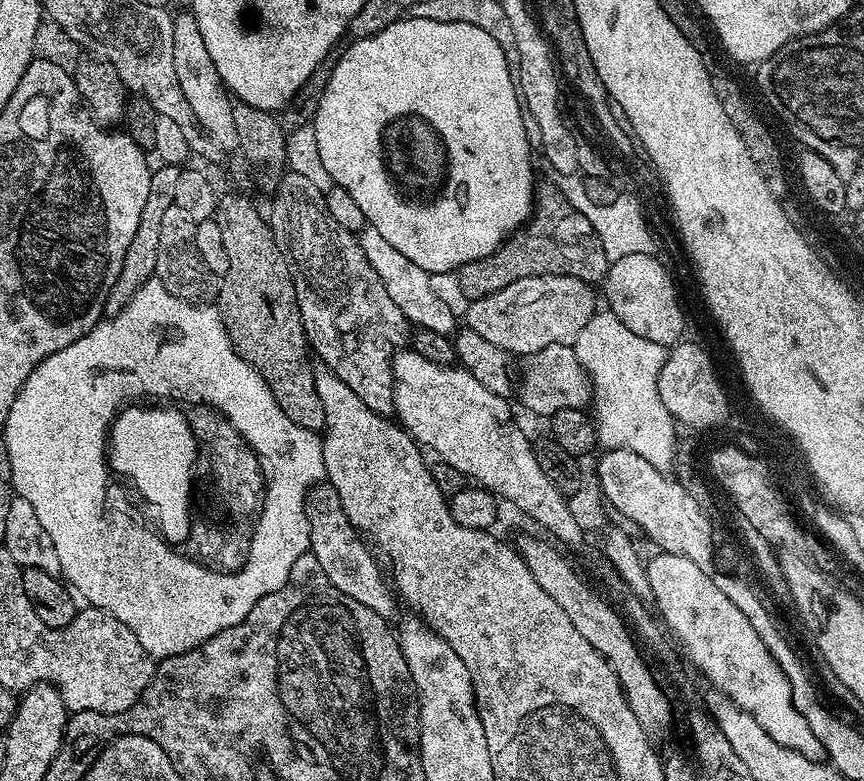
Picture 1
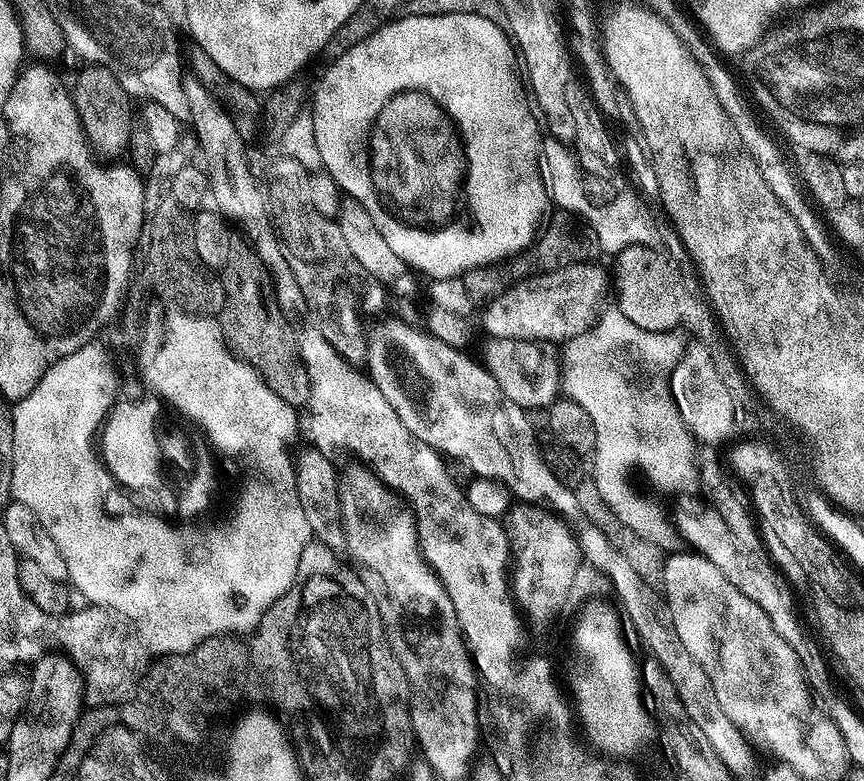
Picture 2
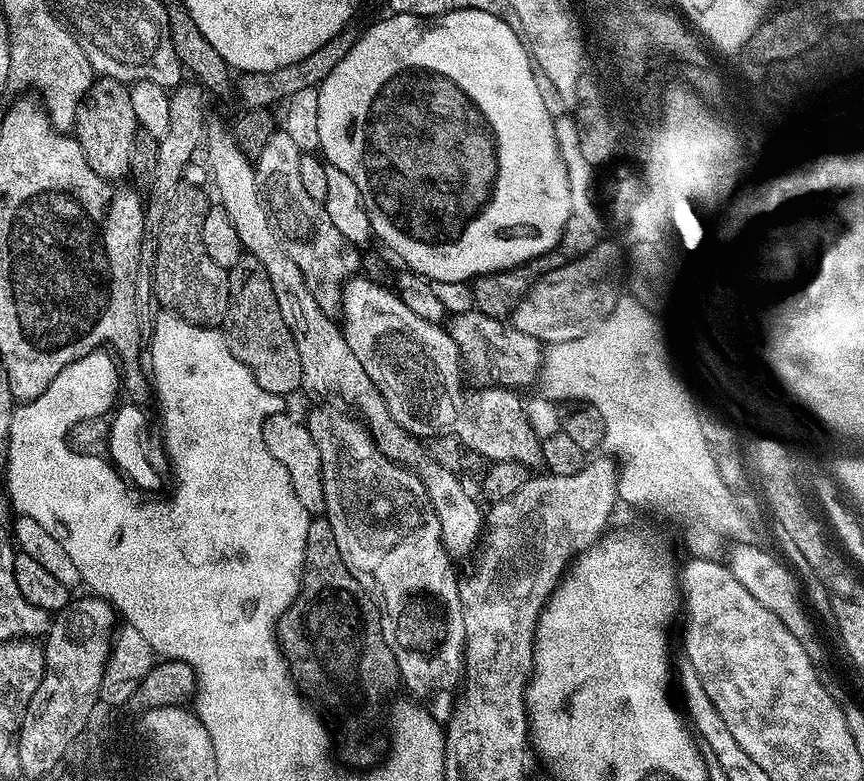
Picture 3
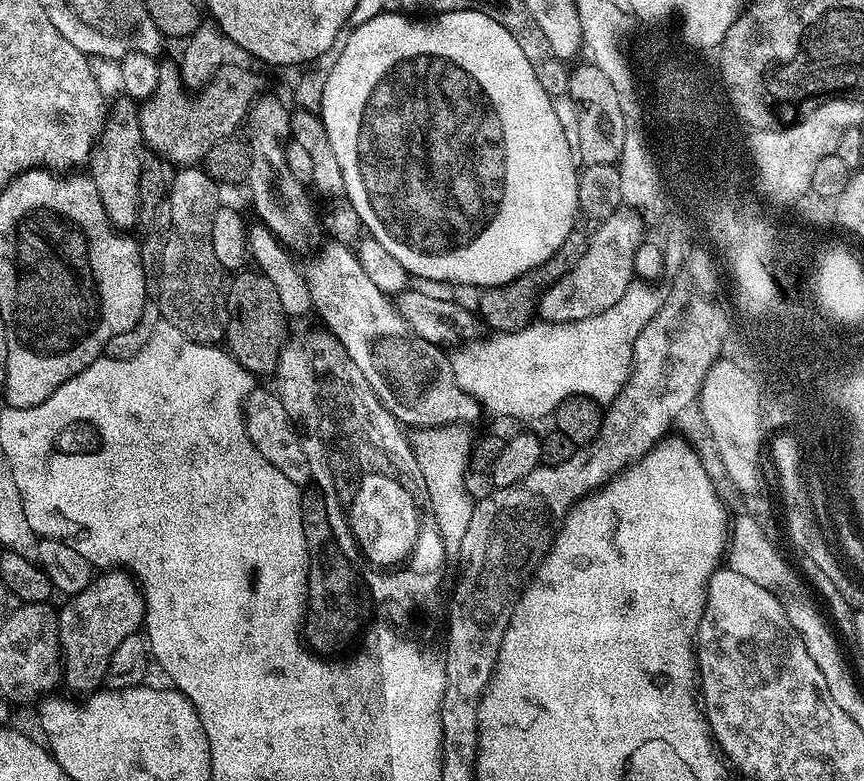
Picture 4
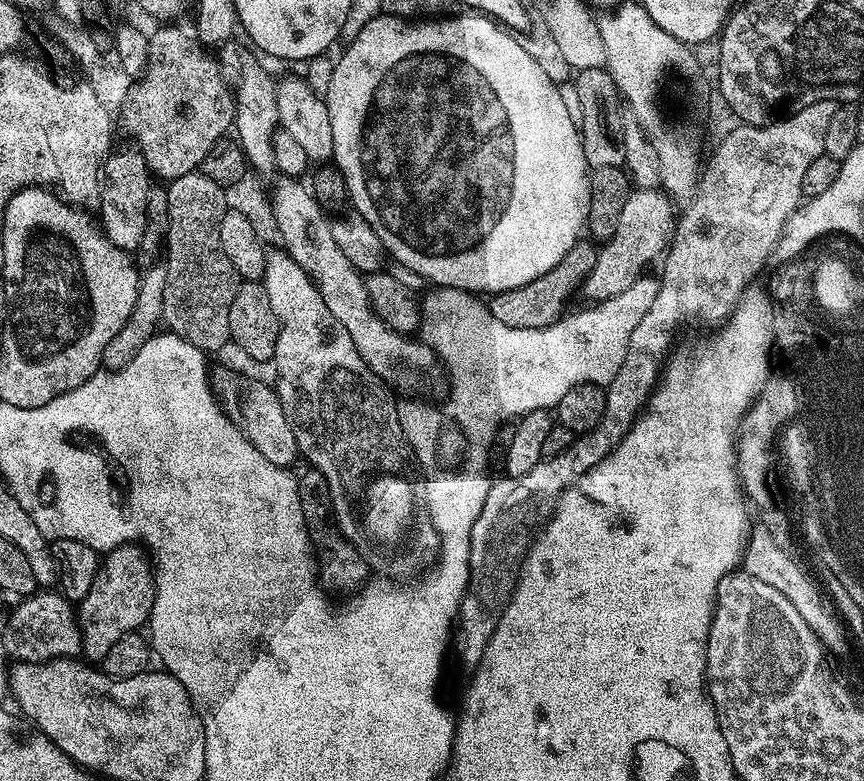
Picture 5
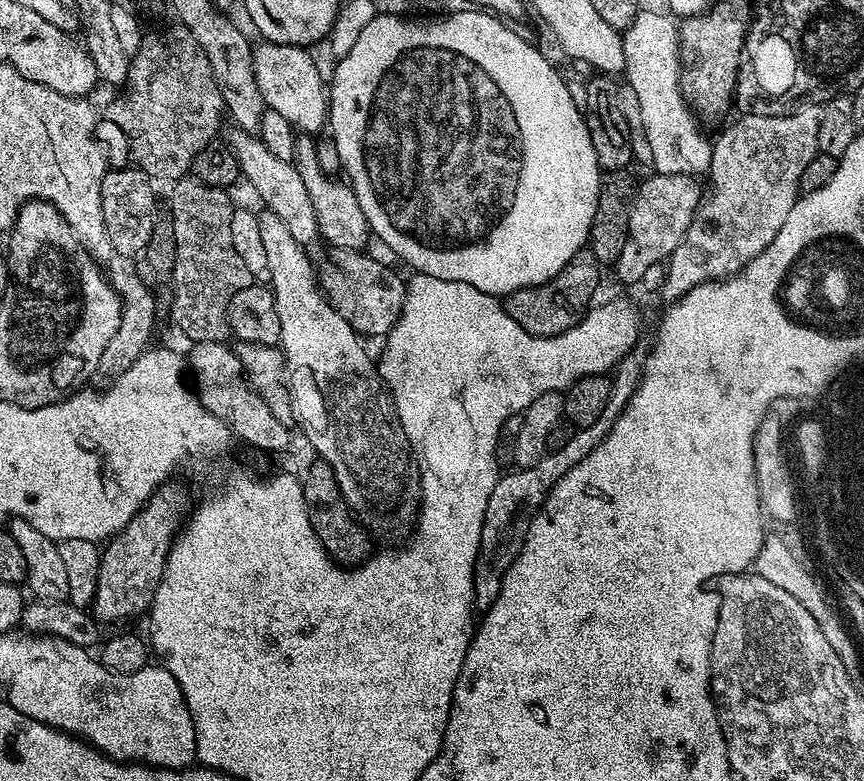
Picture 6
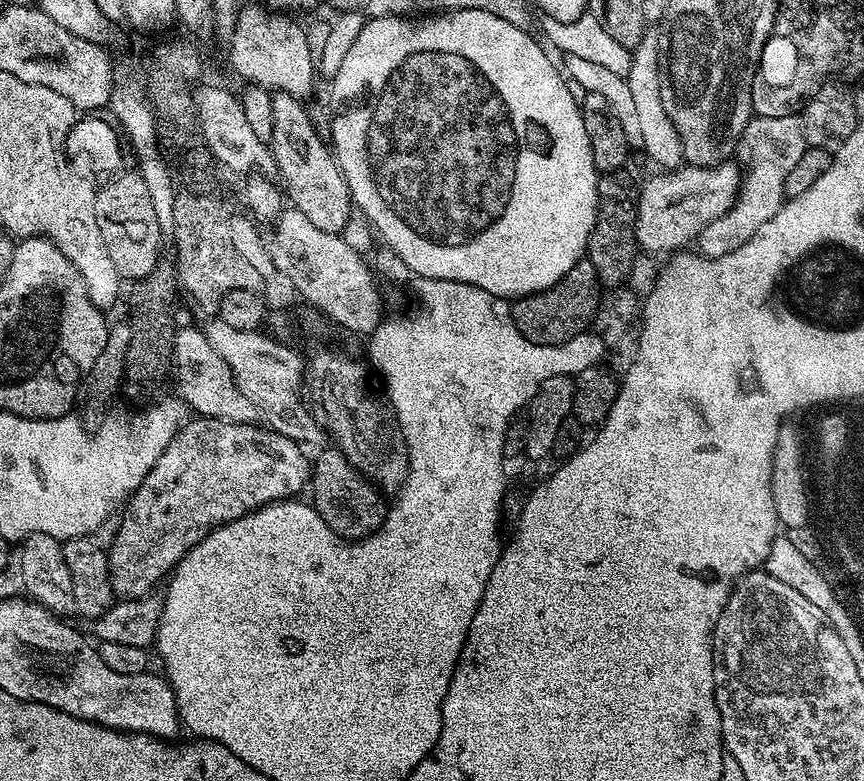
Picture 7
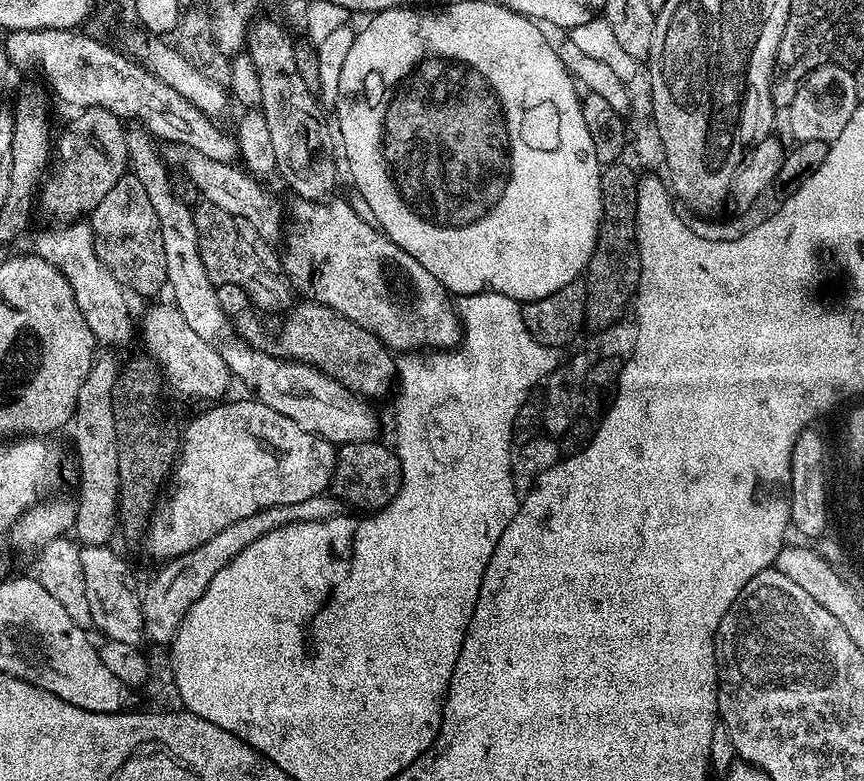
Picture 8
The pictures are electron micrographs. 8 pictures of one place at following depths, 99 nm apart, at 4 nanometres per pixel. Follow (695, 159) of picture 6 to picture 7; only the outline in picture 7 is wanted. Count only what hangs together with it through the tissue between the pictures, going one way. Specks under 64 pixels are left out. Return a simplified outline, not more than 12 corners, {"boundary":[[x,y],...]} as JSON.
{"boundary":[[646,32],[627,74],[647,154],[666,170],[683,163],[662,106],[659,35]]}

